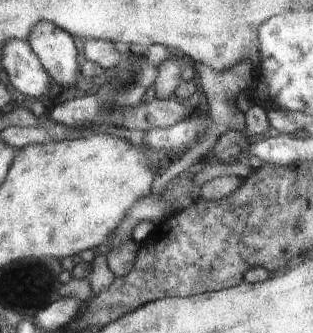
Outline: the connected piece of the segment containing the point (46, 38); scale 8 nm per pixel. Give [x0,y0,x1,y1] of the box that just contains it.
[29,23,83,91]

